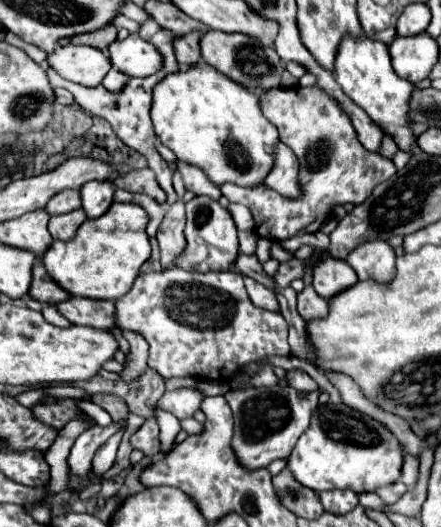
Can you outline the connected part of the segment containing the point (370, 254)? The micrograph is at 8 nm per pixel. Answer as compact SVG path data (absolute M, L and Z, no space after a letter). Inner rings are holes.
M371 241L359 245L345 259L359 281L373 279L377 283L391 283L395 275L395 251L385 241Z

